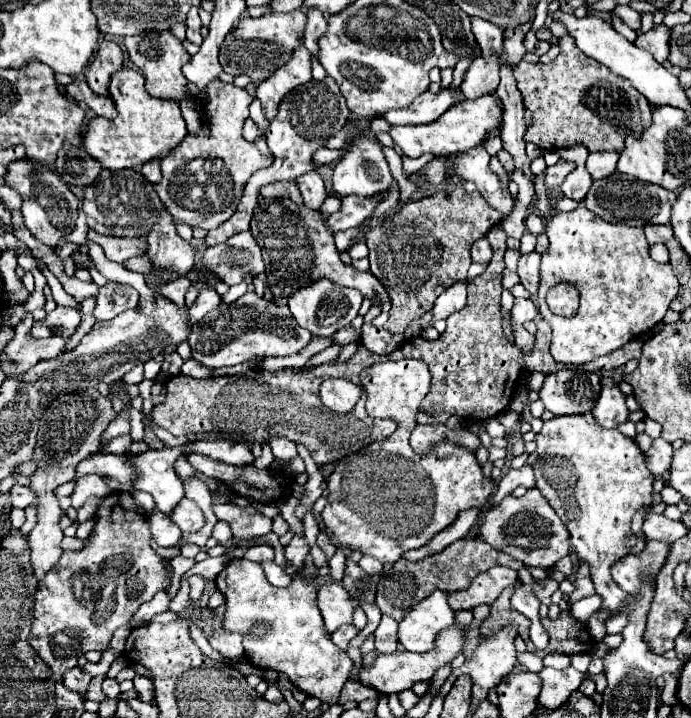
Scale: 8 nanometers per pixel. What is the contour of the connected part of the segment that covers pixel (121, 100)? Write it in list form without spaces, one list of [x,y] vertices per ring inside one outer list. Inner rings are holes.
[[[123,68],[115,72],[109,84],[109,92],[119,112],[117,118],[105,120],[95,116],[89,122],[85,130],[85,140],[83,140],[85,152],[89,152],[95,160],[99,160],[103,168],[109,168],[109,170],[139,168],[149,160],[159,160],[167,156],[185,138],[187,128],[185,128],[185,120],[181,116],[179,104],[149,96],[145,90],[145,78],[137,70]]]

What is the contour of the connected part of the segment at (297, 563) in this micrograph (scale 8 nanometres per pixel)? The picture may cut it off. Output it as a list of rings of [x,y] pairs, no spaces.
[[[293,536],[293,540],[285,546],[285,558],[287,558],[287,568],[285,572],[289,574],[297,574],[299,568],[303,566],[303,560],[305,556],[309,554],[309,544],[307,544],[307,538],[305,536]]]

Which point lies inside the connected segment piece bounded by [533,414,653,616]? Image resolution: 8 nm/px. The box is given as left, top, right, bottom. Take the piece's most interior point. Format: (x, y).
(596, 479)

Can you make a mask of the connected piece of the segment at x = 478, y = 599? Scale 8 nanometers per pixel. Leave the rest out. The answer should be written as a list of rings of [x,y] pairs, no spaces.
[[[493,566],[487,572],[477,574],[471,585],[463,592],[449,594],[449,606],[455,612],[473,610],[481,604],[493,604],[499,594],[517,582],[517,572],[507,566]]]

